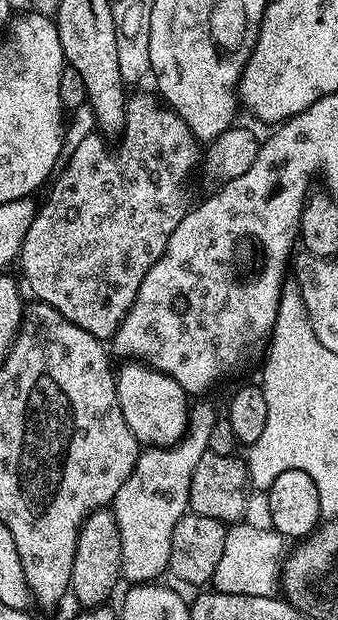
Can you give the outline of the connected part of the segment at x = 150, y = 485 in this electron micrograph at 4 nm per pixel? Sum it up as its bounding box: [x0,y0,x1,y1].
[109,400,217,584]

